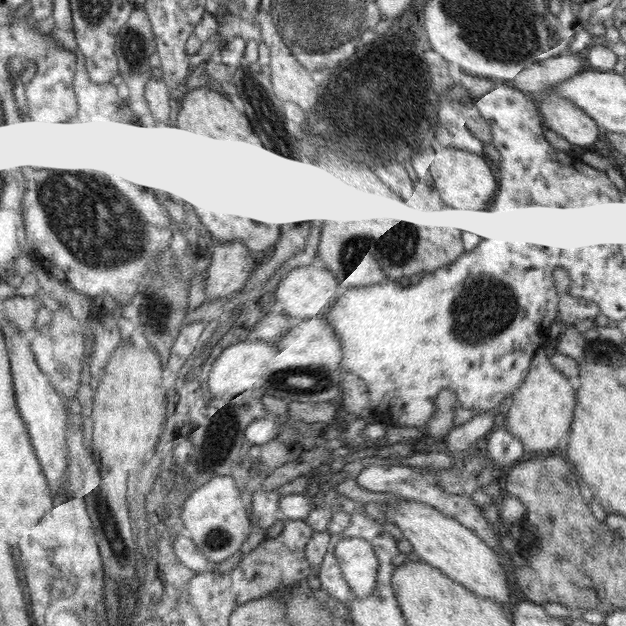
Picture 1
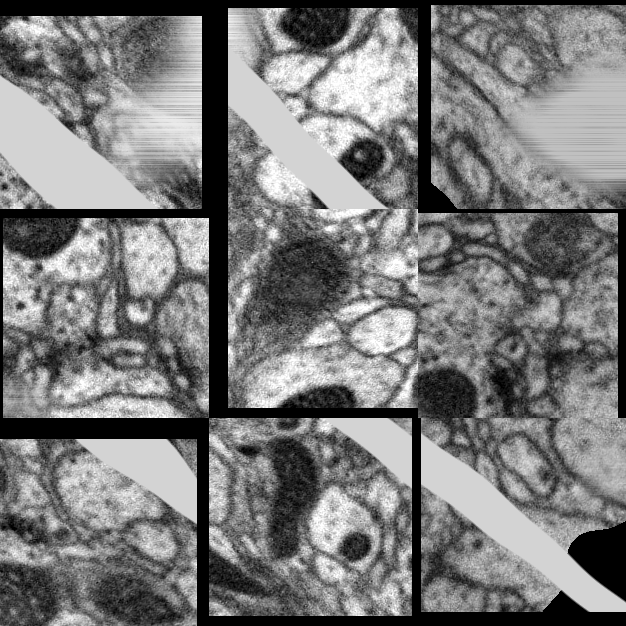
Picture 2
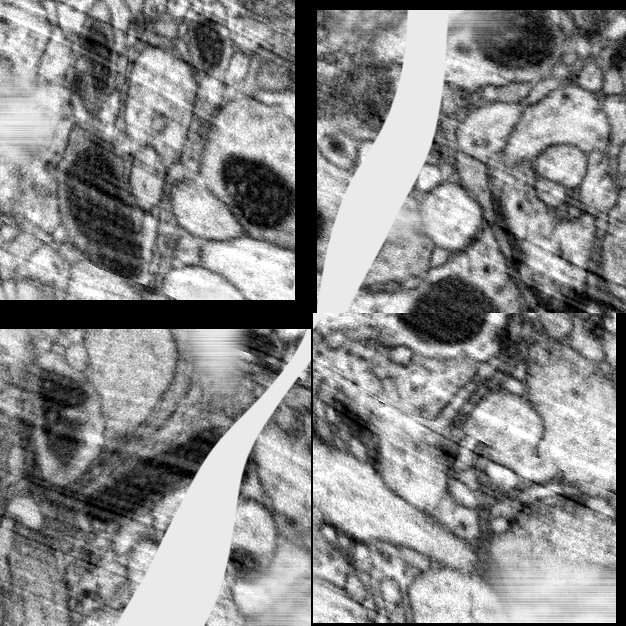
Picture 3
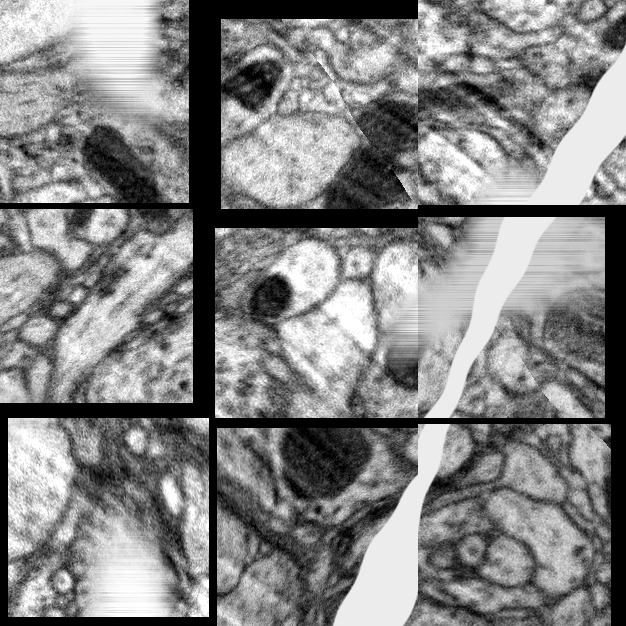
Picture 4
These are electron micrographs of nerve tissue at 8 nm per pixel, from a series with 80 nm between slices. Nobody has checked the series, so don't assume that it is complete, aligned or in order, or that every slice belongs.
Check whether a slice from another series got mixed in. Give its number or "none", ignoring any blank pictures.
none

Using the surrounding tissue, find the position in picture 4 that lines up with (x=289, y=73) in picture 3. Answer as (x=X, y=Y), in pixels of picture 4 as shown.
(x=515, y=373)

